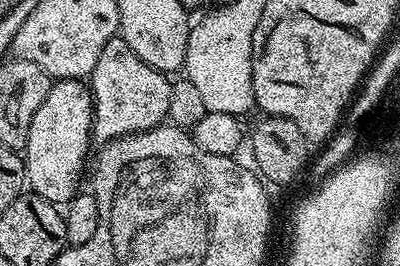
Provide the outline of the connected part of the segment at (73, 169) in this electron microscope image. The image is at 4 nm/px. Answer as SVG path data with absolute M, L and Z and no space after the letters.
M55 80L45 102L41 102L33 123L29 126L27 146L22 153L23 170L30 191L56 206L66 205L80 191L79 179L83 176L83 163L87 160L87 147L92 147L91 119L95 103L91 101L90 87L83 80Z

